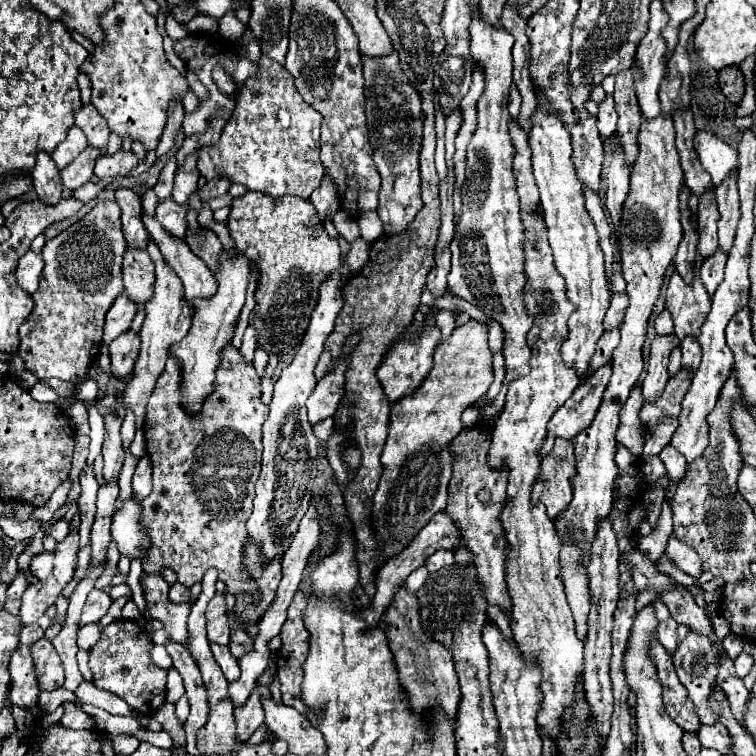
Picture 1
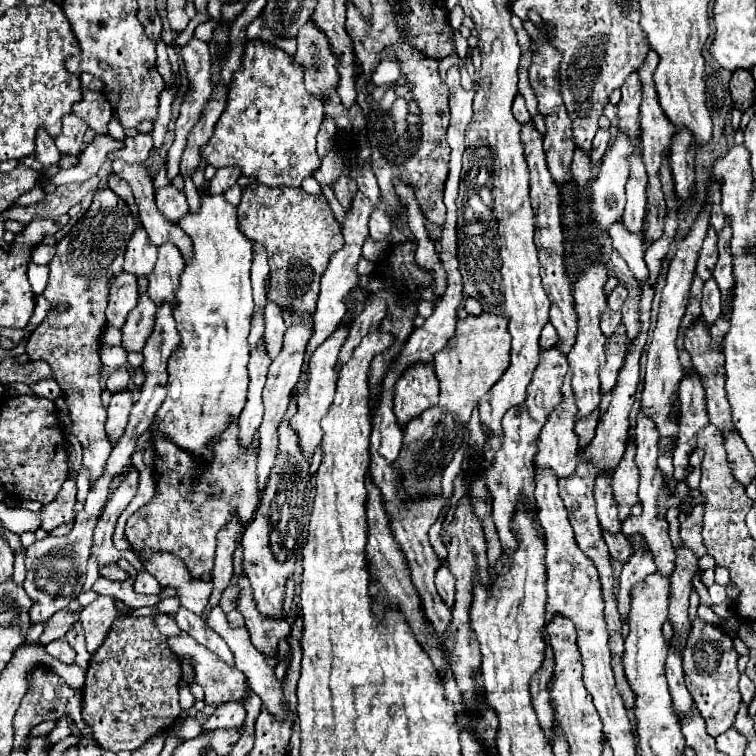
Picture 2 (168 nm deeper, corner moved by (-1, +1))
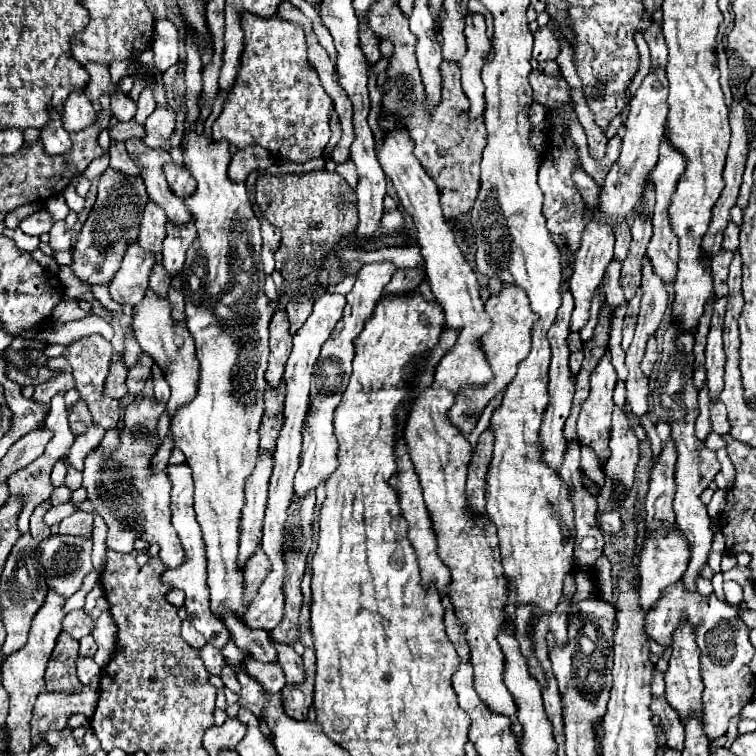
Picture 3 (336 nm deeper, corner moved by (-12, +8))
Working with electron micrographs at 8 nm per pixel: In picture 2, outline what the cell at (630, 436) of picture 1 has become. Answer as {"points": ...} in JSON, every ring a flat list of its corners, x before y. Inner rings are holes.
{"points":[[629,442,623,460,619,462,619,466,613,472,613,492,615,492,615,500,619,504,621,522,625,522,629,518,631,506,635,502,639,502,637,484,639,484,639,468,635,464,635,444]]}

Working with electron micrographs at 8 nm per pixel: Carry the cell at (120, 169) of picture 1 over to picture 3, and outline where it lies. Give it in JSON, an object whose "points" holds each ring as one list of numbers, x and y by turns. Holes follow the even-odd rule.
{"points":[[156,109,144,125,146,135,142,141,152,149,162,147,174,131,174,119,176,119,176,113,172,109]]}

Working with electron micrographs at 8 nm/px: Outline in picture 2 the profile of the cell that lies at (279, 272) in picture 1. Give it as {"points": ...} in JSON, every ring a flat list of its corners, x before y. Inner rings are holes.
{"points":[[259,182,249,184,243,188,243,198,237,206,239,216,239,230,253,242,261,242,267,248,269,254,269,266,271,266,271,290,269,300,273,300,279,306,291,306,297,314,307,316,315,310,317,294,319,294,319,280,325,272,329,258,335,250,343,246,343,234,341,224,335,220,325,196,307,194,303,188,267,188]]}

